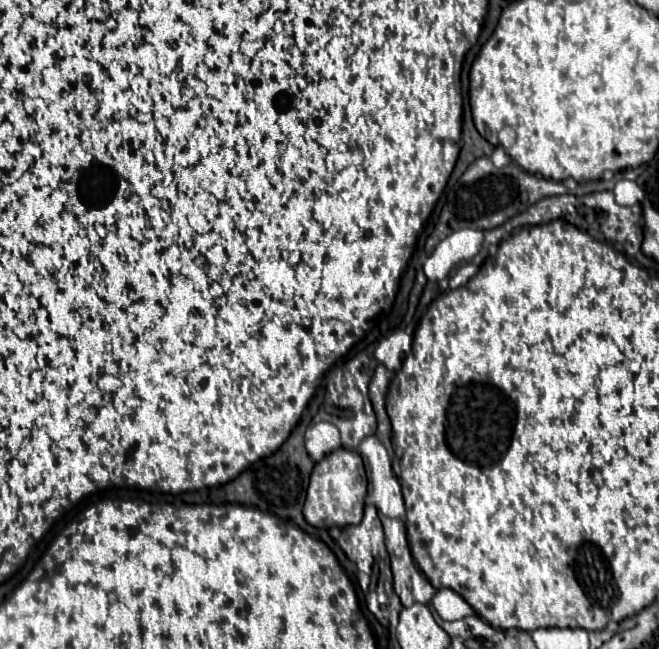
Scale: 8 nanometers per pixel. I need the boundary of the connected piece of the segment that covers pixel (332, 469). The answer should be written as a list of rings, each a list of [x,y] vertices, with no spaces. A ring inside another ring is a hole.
[[[339,448],[315,464],[307,488],[303,516],[315,528],[333,528],[333,526],[343,528],[359,524],[363,518],[365,494],[367,494],[367,478],[361,456],[355,450]]]

